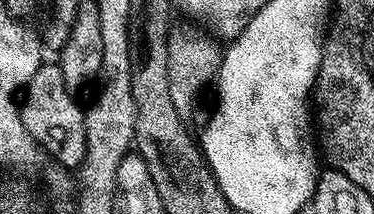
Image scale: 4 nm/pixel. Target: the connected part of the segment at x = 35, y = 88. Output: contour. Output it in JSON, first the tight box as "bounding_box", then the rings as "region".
{"bounding_box":[19,63,87,171],"region":[[[45,63],[33,75],[33,79],[21,97],[19,114],[25,123],[25,131],[50,155],[51,160],[63,165],[68,171],[78,170],[85,159],[87,140],[85,139],[84,106],[78,105],[76,94],[65,87],[58,64]]]}

